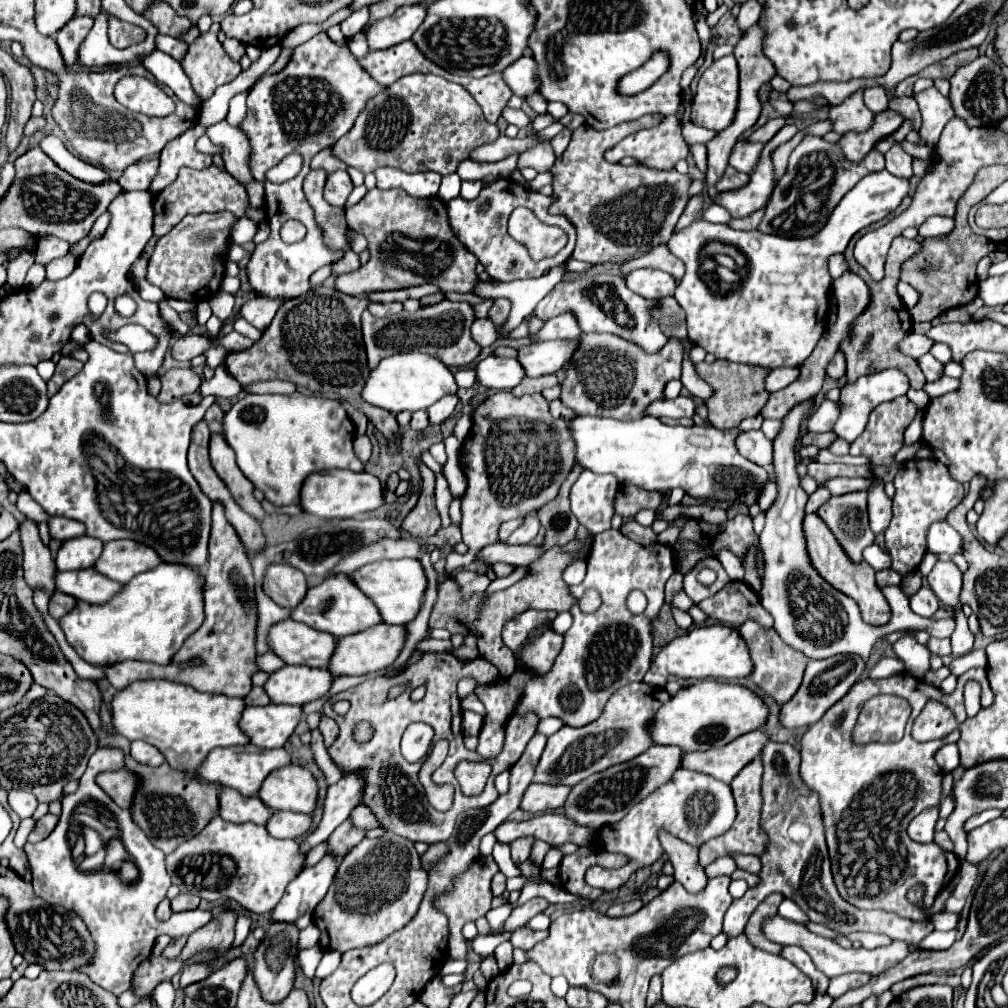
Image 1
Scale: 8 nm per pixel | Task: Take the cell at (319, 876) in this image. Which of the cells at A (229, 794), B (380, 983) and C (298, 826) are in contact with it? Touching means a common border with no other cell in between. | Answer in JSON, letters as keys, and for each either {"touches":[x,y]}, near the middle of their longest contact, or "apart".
{"A":"apart","B":"apart","C":"apart"}

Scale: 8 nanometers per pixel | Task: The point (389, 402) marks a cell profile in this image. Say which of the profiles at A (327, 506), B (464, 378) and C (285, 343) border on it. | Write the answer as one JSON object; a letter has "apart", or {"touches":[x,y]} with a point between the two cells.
{"A":"apart","B":{"touches":[456,380]},"C":{"touches":[372,403]}}

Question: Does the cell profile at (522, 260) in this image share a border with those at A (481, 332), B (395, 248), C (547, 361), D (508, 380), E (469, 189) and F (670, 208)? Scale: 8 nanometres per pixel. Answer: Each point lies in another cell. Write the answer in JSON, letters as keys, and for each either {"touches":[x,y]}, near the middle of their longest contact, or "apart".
{"A":"apart","B":{"touches":[456,234]},"C":"apart","D":"apart","E":{"touches":[471,198]},"F":{"touches":[562,214]}}

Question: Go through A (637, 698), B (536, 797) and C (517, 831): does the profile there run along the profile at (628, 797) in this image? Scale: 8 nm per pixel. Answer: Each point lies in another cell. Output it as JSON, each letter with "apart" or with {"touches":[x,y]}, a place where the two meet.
{"A":{"touches":[613,765]},"B":{"touches":[567,797]},"C":{"touches":[578,822]}}

